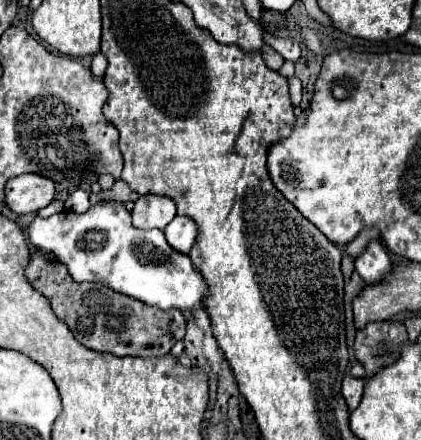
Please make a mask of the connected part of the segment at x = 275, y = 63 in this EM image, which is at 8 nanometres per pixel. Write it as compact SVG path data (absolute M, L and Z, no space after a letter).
M266 46L266 50L262 50L262 58L264 58L266 66L272 68L272 70L278 70L282 66L282 62L284 62L284 58L270 46Z

